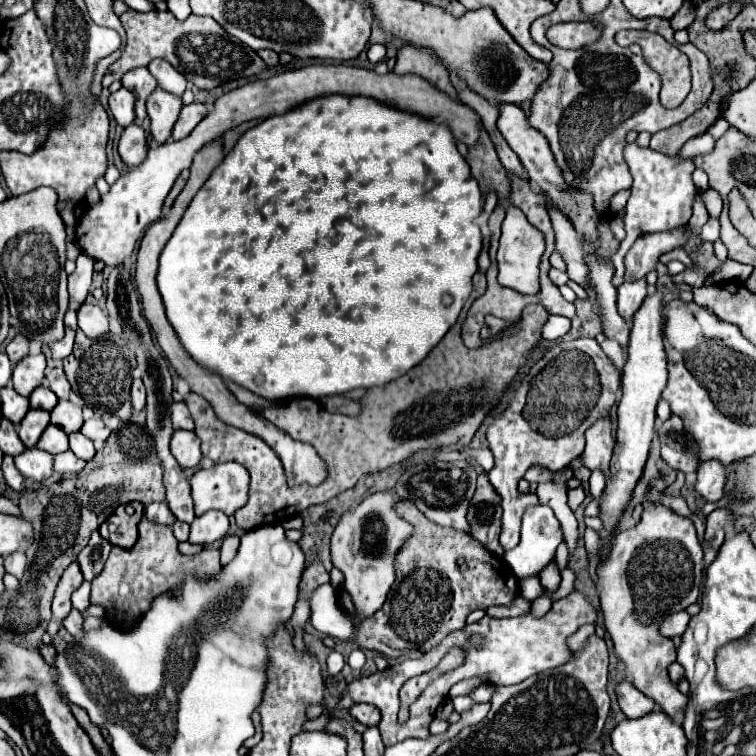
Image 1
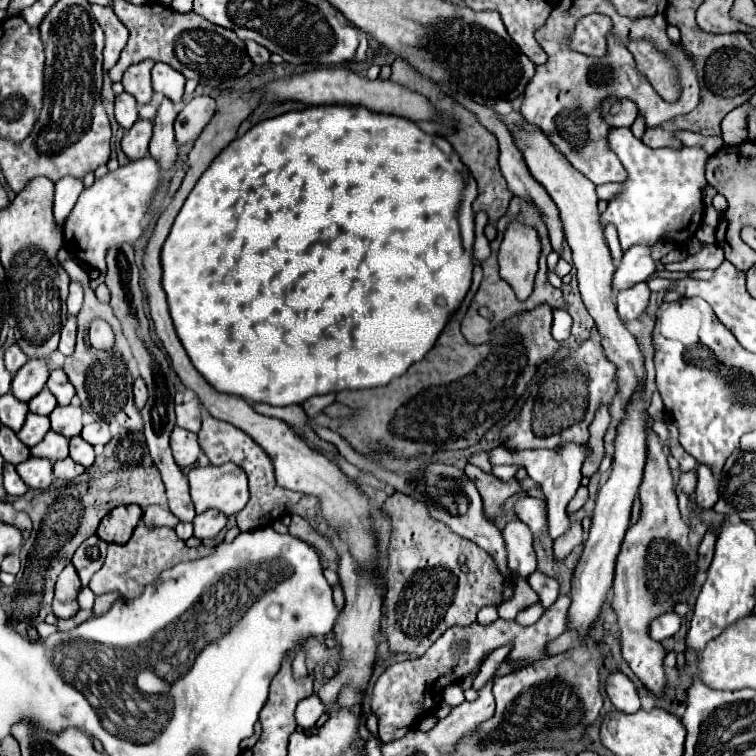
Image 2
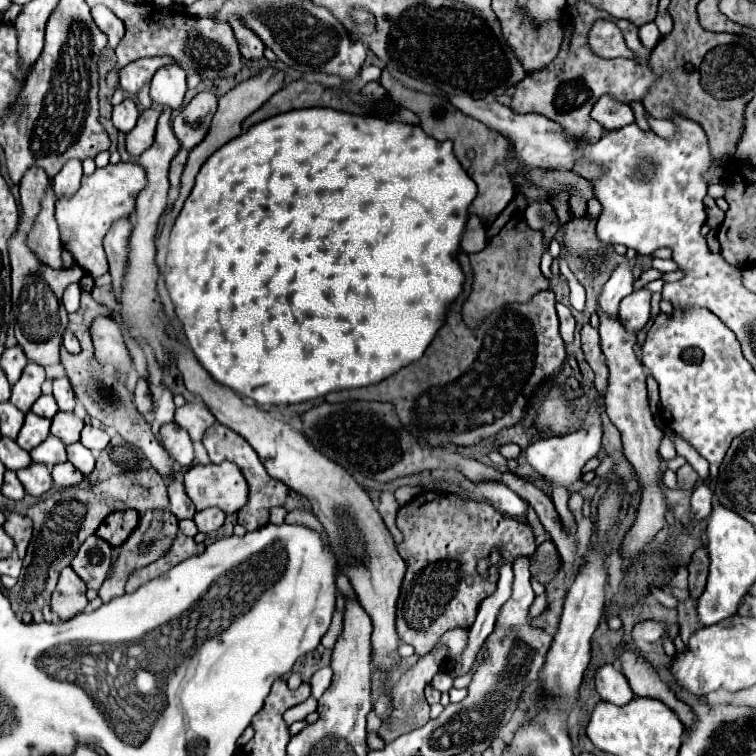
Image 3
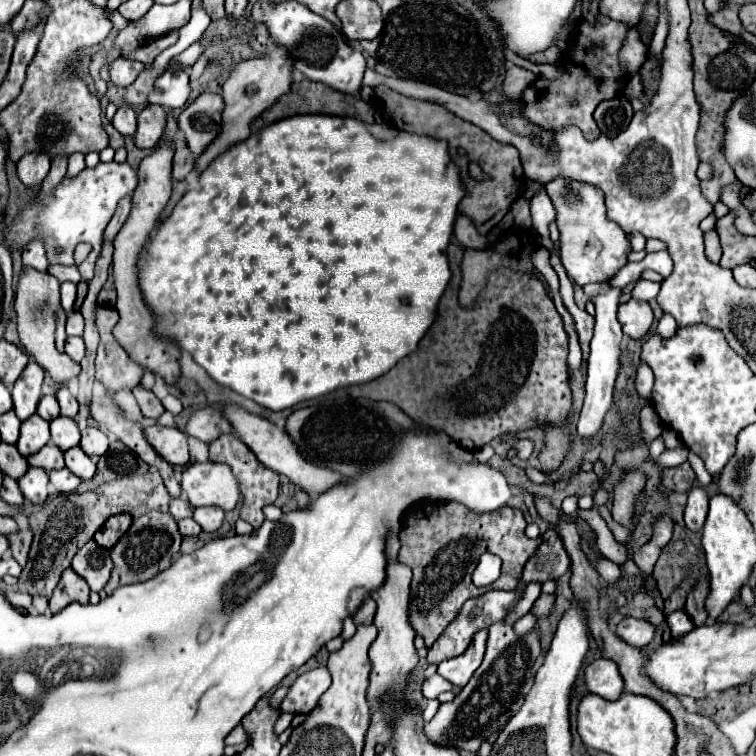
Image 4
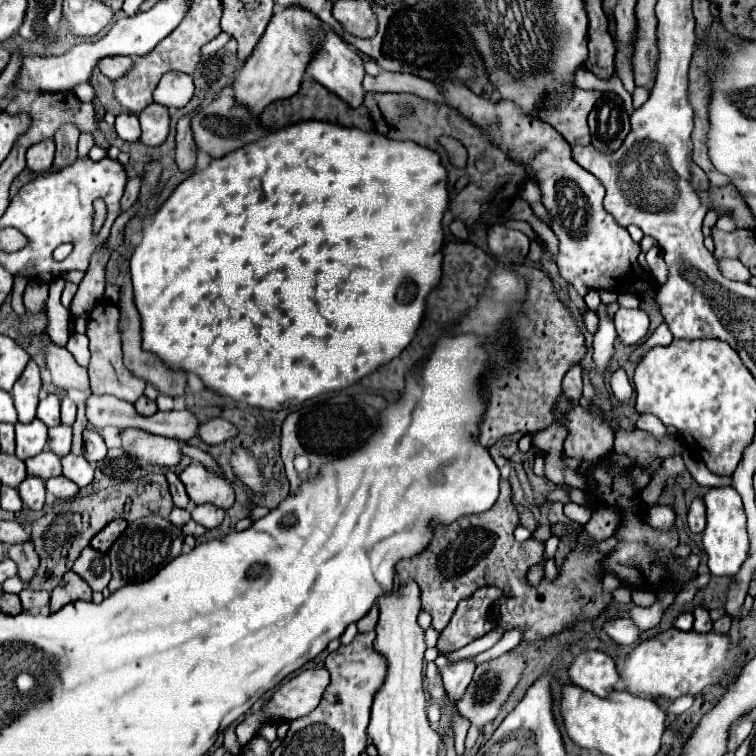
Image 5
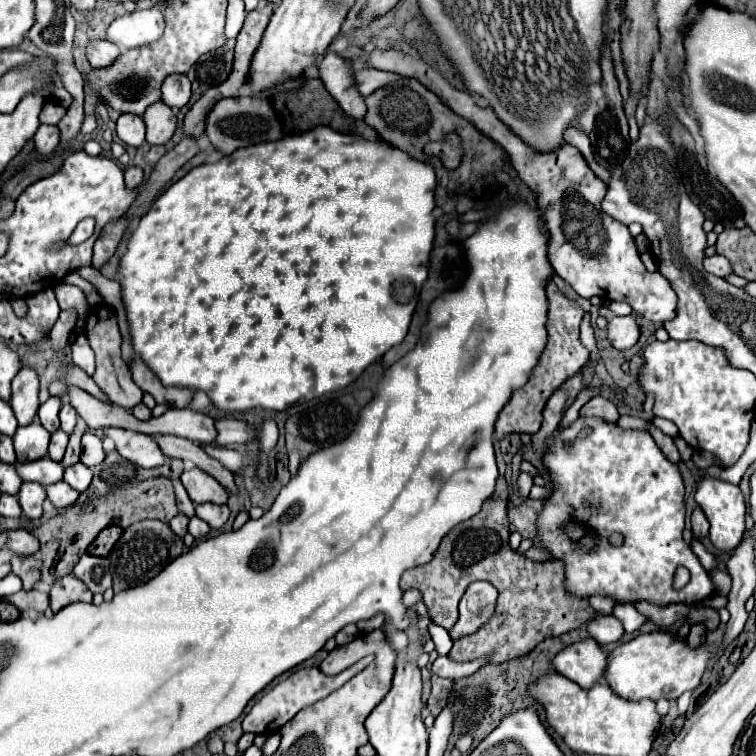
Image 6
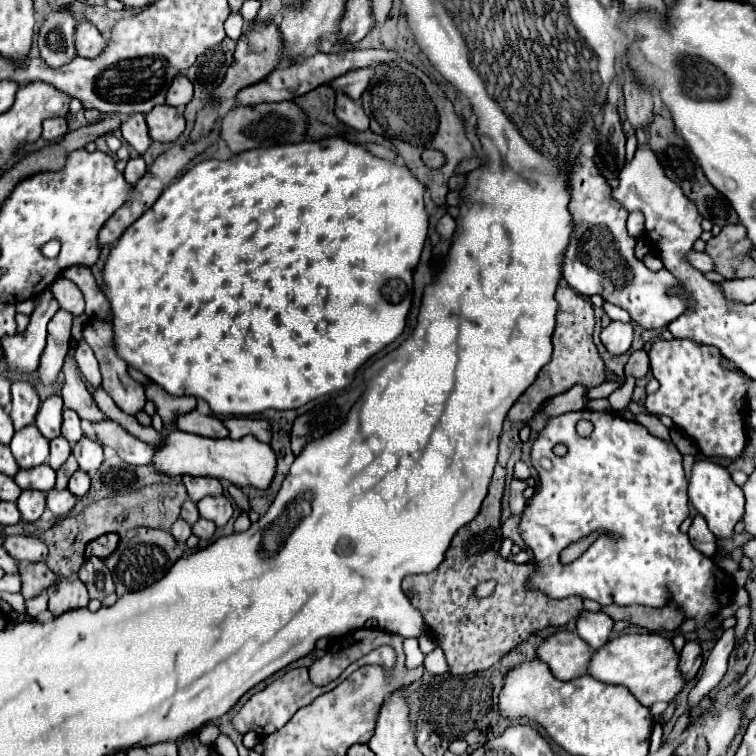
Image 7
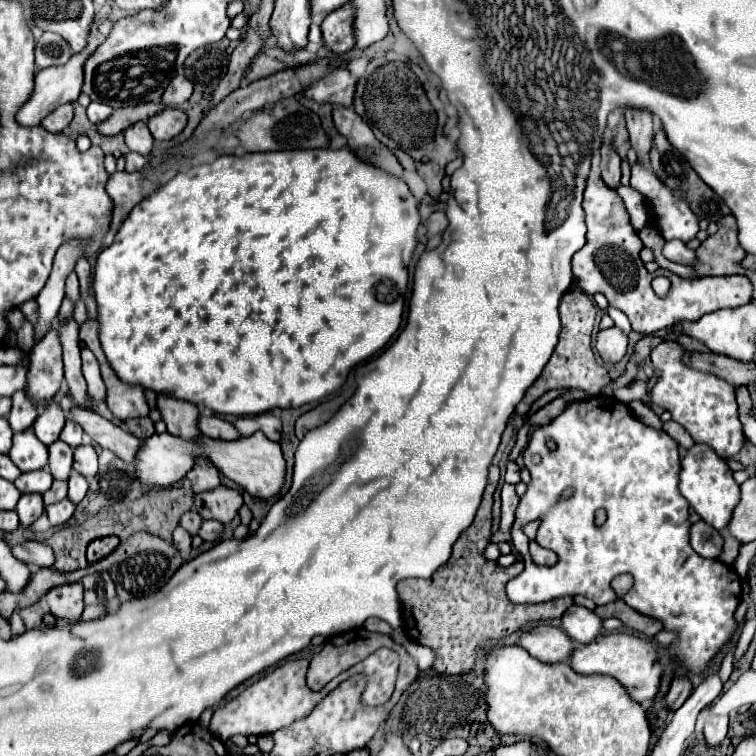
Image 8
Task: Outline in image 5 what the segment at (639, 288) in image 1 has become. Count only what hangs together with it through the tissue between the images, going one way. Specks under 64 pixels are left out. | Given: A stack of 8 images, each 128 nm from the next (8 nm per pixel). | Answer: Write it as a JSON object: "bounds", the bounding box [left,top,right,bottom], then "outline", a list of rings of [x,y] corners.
{"bounds":[614,308,650,344],"outline":[[[620,308],[614,314],[614,324],[624,344],[638,344],[648,334],[650,318],[642,308],[634,308],[634,310]]]}

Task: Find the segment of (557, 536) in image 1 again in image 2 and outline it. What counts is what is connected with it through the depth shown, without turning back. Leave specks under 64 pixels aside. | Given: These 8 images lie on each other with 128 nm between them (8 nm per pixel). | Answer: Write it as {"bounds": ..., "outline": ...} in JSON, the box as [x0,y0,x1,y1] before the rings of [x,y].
{"bounds":[514,496,548,540],"outline":[[[522,496],[514,504],[516,516],[528,524],[534,540],[540,540],[542,534],[548,532],[548,516],[546,516],[546,502],[542,498],[532,498],[532,496]]]}

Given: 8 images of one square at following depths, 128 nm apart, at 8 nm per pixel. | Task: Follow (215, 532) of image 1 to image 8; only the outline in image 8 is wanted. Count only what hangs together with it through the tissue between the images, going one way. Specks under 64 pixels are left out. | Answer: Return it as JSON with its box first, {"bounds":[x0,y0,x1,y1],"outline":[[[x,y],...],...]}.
{"bounds":[194,486,242,524],"outline":[[[220,486],[216,490],[194,496],[194,506],[204,520],[218,520],[228,524],[242,506],[242,496],[232,488]]]}

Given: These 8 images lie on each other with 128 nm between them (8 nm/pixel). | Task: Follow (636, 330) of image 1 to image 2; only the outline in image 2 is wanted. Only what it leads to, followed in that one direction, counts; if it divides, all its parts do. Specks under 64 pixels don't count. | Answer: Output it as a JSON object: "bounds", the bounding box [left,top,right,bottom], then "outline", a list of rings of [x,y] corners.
{"bounds":[568,382,652,632],"outline":[[[642,382],[636,394],[626,404],[624,420],[618,424],[616,452],[614,452],[610,478],[598,490],[590,536],[584,544],[584,554],[574,570],[572,592],[570,592],[572,606],[568,610],[568,620],[570,620],[570,628],[578,632],[588,630],[594,624],[614,580],[614,562],[620,552],[620,544],[624,540],[626,528],[630,526],[630,510],[638,494],[638,486],[642,482],[642,472],[646,464],[646,430],[648,430],[648,424],[652,422],[648,414],[648,406],[650,406],[650,394],[648,394],[646,382]]]}

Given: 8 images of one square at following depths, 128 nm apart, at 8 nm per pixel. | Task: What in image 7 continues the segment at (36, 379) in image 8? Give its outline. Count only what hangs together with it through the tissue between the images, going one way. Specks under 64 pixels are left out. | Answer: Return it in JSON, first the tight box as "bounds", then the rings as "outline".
{"bounds":[40,309,74,384],"outline":[[[59,309],[54,318],[48,324],[48,344],[44,350],[44,356],[40,358],[40,380],[44,384],[56,382],[64,358],[70,350],[70,328],[72,328],[74,316],[65,310]]]}

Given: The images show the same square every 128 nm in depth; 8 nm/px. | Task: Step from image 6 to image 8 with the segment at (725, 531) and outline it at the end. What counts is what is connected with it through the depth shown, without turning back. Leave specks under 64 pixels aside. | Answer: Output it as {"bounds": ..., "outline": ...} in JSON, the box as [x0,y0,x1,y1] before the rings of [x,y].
{"bounds":[680,444,740,530],"outline":[[[694,444],[684,456],[680,472],[680,492],[688,500],[688,504],[700,514],[700,518],[716,530],[724,530],[726,524],[730,524],[732,512],[740,502],[740,486],[734,482],[732,470],[722,458],[716,456],[714,450],[704,444]]]}

